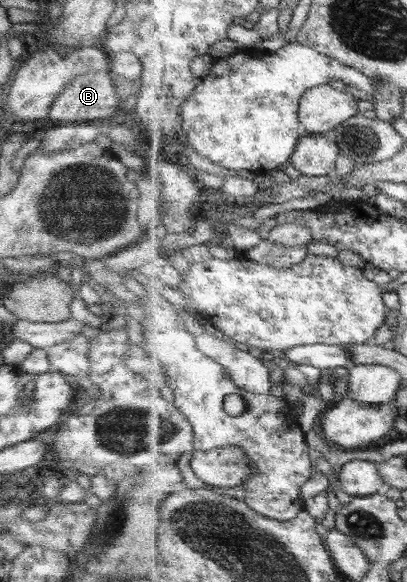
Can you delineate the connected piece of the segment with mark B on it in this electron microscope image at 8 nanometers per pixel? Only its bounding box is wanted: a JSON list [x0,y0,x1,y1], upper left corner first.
[46,71,118,121]

